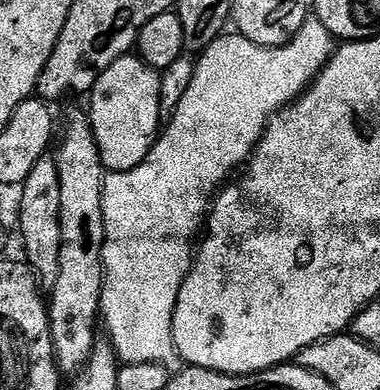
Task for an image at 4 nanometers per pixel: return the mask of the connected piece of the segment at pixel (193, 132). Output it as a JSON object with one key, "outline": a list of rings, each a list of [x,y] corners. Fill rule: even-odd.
{"outline":[[[314,17],[304,21],[296,38],[280,47],[262,47],[238,33],[220,35],[201,52],[201,61],[195,64],[193,81],[189,81],[181,105],[177,105],[170,123],[162,128],[145,161],[137,169],[104,174],[105,274],[101,319],[105,327],[107,323],[109,342],[123,363],[159,363],[172,373],[180,370],[181,360],[173,341],[173,313],[181,285],[191,272],[197,240],[204,230],[209,208],[220,188],[250,160],[263,138],[267,122],[311,86],[336,50],[336,39]]]}

